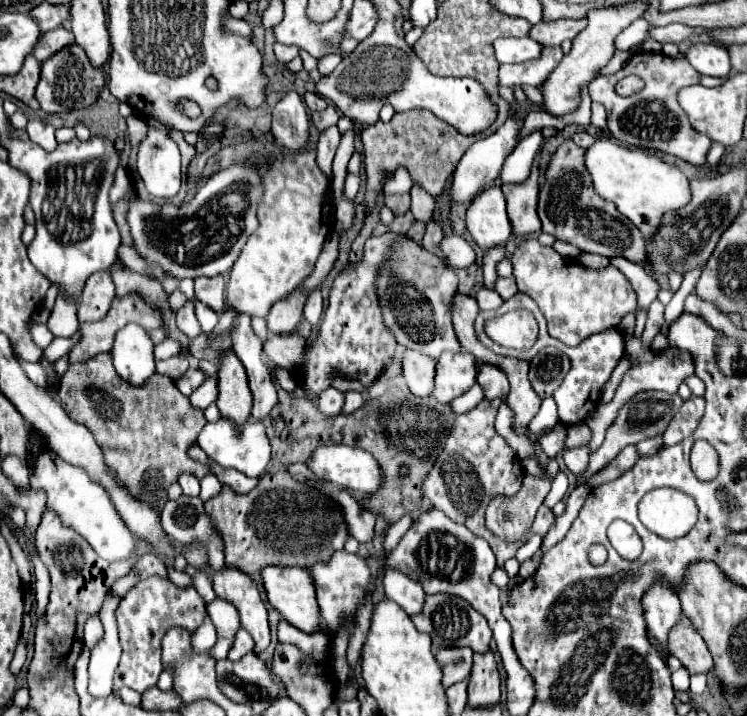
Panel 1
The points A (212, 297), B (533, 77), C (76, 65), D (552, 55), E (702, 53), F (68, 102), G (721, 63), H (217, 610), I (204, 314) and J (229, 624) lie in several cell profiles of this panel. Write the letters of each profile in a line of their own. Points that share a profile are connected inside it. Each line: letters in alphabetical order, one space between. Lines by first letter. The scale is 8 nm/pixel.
A
B D
C F
E G
H J
I

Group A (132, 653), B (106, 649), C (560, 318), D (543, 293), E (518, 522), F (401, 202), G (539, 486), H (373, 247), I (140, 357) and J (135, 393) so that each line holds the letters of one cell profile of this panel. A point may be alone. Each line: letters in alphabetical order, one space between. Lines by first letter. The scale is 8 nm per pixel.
A
B
C D
E G
F
H
I
J

